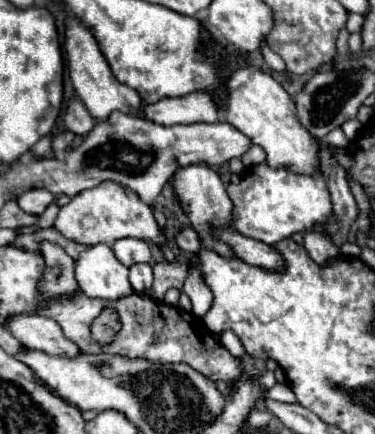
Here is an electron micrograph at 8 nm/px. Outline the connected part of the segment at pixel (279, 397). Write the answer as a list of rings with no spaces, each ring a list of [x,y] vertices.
[[[275,384],[269,390],[269,398],[277,400],[277,402],[295,402],[295,394],[287,384]]]

